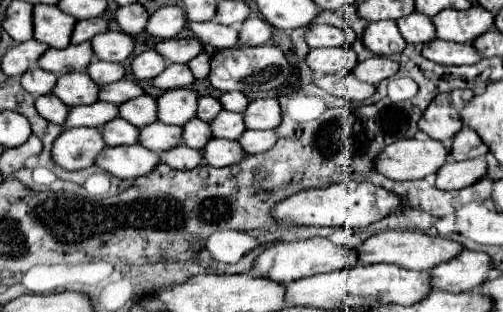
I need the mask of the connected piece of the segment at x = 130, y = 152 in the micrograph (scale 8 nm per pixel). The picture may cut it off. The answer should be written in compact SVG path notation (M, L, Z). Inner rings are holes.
M140 145L104 147L94 165L118 179L136 179L150 173L158 165L158 155Z

